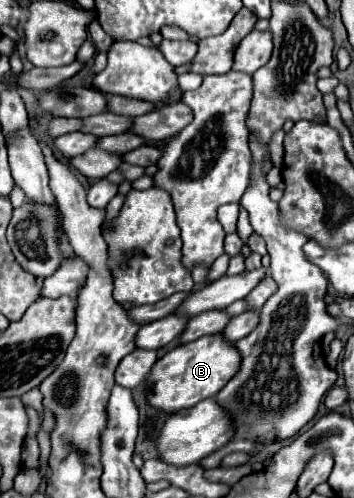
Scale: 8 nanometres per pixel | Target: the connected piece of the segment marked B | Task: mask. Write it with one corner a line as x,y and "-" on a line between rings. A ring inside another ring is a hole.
222,333
204,335
186,345
178,345
170,349
150,371
148,401
158,409
176,413
178,409
196,405
202,399
216,397
218,391
230,381
230,377
238,373
238,365
240,353
236,349
236,343
228,341

